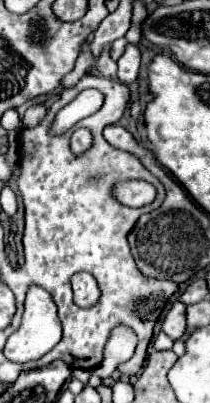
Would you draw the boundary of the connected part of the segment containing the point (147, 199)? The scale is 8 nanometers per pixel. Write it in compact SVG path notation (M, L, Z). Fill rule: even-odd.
M121 181L113 187L113 195L127 207L143 207L153 203L157 191L147 181Z

